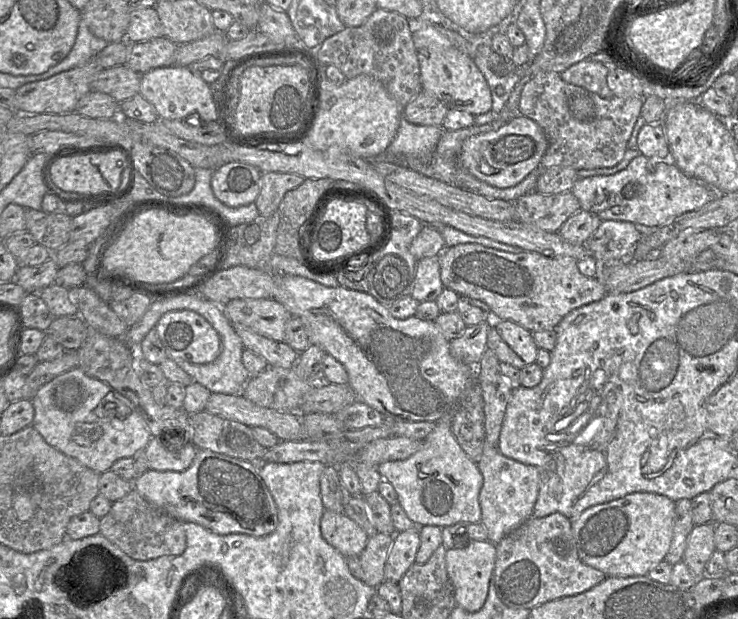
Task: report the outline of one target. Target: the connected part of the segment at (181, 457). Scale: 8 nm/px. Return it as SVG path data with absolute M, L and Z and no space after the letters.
M152 437L142 452L147 458L150 469L185 471L191 466L197 451L198 448L193 443L185 444L178 451L171 451L158 438Z

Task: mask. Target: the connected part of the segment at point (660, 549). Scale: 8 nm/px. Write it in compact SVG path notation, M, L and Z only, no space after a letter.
M633 492L610 502L591 506L584 510L577 518L570 520L572 521L572 534L577 553L583 563L602 571L607 577L628 577L647 575L647 573L653 567L655 567L658 563L664 560L670 548L675 524L675 501L671 500L667 496L653 492Z

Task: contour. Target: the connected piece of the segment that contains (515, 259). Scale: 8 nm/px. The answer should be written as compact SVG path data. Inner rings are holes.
M467 243L445 248L439 255L440 278L445 288L487 304L496 320L513 321L530 332L553 330L572 310L602 299L605 287L596 277L584 276L577 267L578 260L562 256L547 257L532 251L510 253L479 244Z

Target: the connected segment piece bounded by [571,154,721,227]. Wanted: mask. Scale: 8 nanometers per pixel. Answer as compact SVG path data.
M642 154L615 174L579 178L571 192L578 199L581 210L596 214L602 221L626 221L647 227L661 227L683 213L702 208L721 195L685 174L671 158L648 158Z

